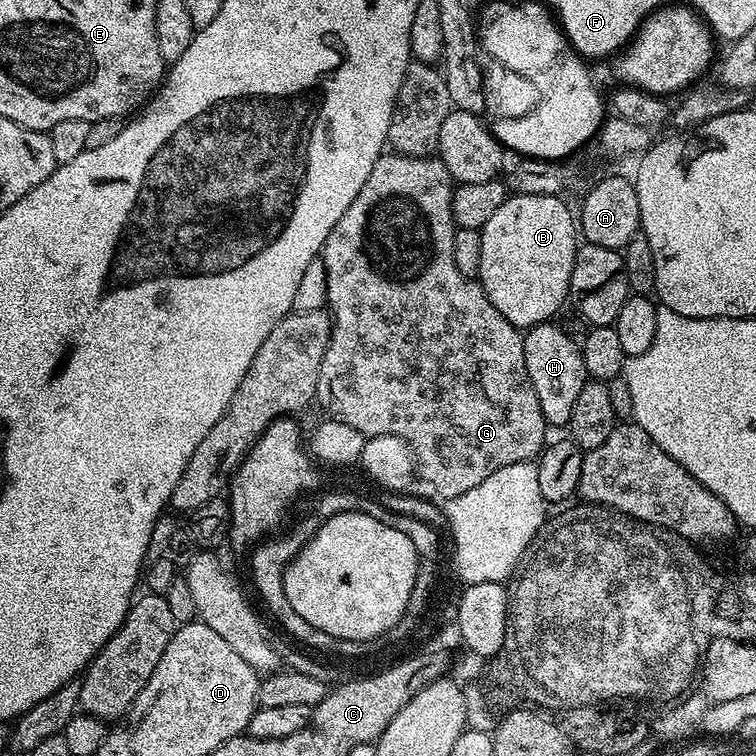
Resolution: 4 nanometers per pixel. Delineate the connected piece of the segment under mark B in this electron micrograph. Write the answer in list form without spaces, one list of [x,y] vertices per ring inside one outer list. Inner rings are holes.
[[[512,194],[494,210],[490,222],[480,229],[482,238],[482,266],[478,277],[486,298],[494,302],[494,310],[506,318],[515,328],[527,330],[535,324],[546,324],[568,300],[570,274],[574,270],[574,258],[578,247],[578,224],[574,212],[557,196],[538,194]]]

